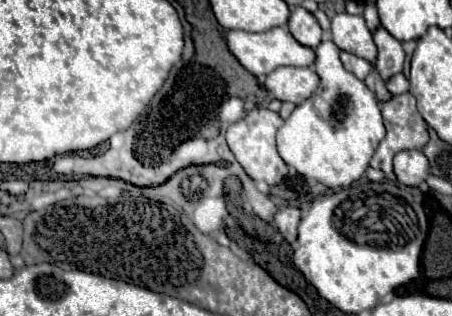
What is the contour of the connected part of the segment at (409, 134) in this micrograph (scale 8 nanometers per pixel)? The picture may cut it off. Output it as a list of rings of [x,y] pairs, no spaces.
[[[407,92],[407,94],[399,94],[399,96],[393,96],[389,102],[383,102],[381,104],[381,112],[383,112],[383,120],[385,120],[385,128],[387,128],[387,136],[381,140],[379,148],[375,150],[369,166],[371,168],[379,168],[385,172],[387,180],[395,182],[395,174],[393,174],[393,156],[401,150],[421,150],[427,140],[429,140],[429,134],[427,134],[427,124],[425,120],[421,118],[417,106],[415,106],[415,100],[413,96]]]

